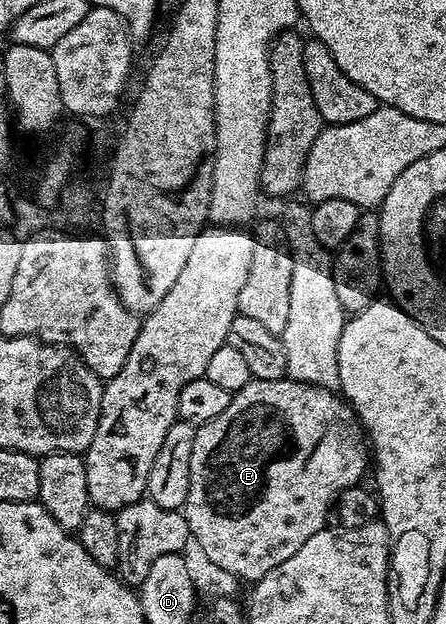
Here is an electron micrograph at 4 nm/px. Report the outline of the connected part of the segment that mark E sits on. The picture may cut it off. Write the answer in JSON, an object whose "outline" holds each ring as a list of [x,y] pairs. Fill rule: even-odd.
{"outline":[[[282,379],[280,381],[252,380],[238,393],[233,394],[231,403],[227,403],[227,411],[205,425],[200,426],[195,435],[195,447],[191,447],[191,479],[185,500],[184,515],[189,524],[190,534],[195,538],[195,545],[201,548],[201,553],[217,569],[230,573],[233,577],[242,577],[248,583],[255,583],[267,575],[267,571],[275,571],[279,563],[287,563],[311,535],[326,528],[329,519],[329,509],[335,498],[347,487],[358,484],[365,473],[365,464],[371,461],[371,453],[367,448],[365,430],[357,419],[357,414],[345,400],[344,396],[327,390],[323,386],[309,385],[305,381]]]}

